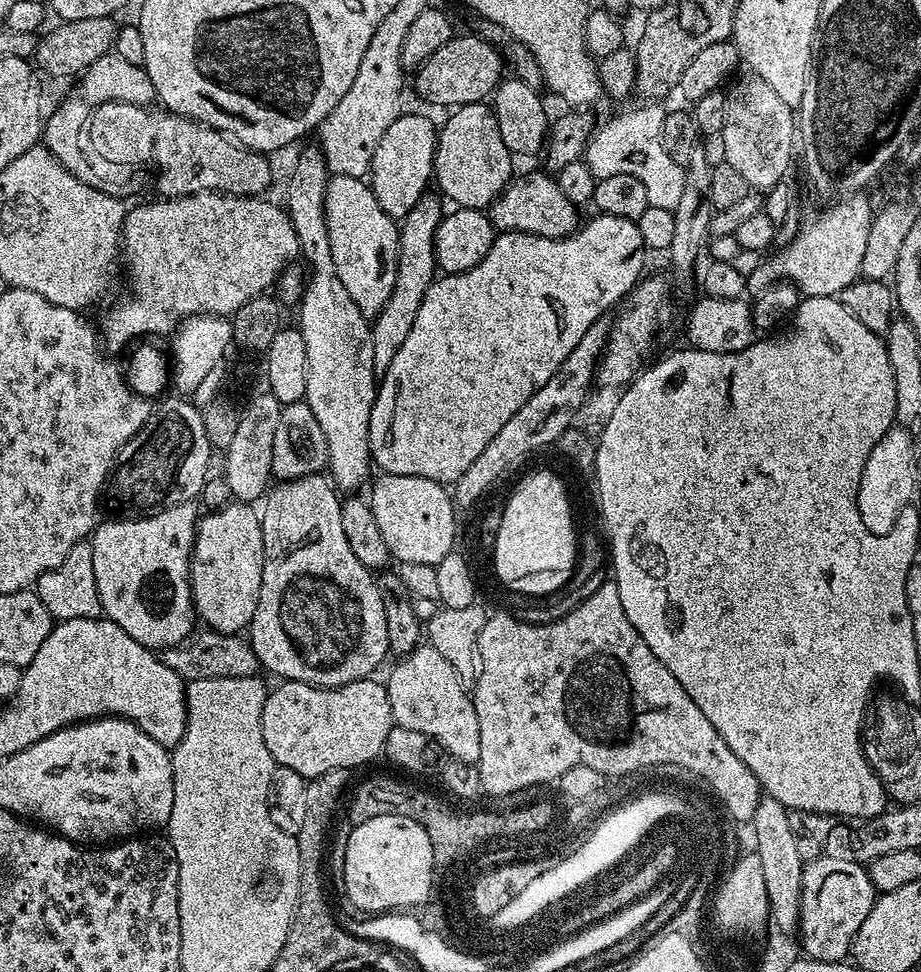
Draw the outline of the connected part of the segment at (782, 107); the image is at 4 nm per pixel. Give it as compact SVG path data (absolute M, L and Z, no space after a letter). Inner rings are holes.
M753 72L747 75L725 93L726 126L722 130L725 163L742 174L749 187L769 190L787 177L785 174L792 160L792 144L796 142L796 116L765 79Z

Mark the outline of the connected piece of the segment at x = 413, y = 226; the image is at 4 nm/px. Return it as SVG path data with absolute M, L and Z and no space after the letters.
M425 194L399 225L400 253L396 259L394 288L390 290L390 298L386 298L386 306L382 306L379 314L370 320L374 342L374 374L377 378L384 376L390 362L394 362L402 342L406 342L406 338L410 335L410 326L414 326L414 318L418 314L418 306L422 306L426 290L433 280L437 279L434 238L441 219L439 202L432 197L432 194Z

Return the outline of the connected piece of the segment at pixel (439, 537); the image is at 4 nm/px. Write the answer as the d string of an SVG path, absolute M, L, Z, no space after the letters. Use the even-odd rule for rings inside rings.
M380 474L377 477L376 485L374 485L375 480L371 485L371 488L373 488L370 503L374 514L374 522L386 542L389 557L393 561L401 560L404 564L429 564L429 566L440 564L442 558L446 558L446 554L450 554L457 547L455 508L457 505L450 495L449 489L447 492L444 489L447 487L441 481L422 478L421 476Z

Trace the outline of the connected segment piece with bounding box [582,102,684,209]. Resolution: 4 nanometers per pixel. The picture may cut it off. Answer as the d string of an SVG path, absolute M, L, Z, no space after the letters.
M656 102L645 103L645 108L632 108L621 116L612 116L595 129L582 157L597 180L610 178L610 174L634 174L648 191L651 206L676 208L682 198L684 168L670 158L662 146L662 124L665 109Z

